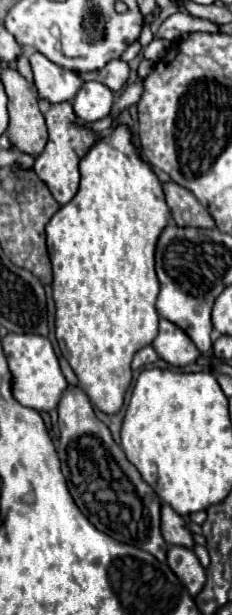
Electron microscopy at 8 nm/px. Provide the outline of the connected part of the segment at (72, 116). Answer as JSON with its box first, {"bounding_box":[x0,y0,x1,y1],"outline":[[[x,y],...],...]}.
{"bounding_box":[34,103,102,205],"outline":[[[58,103],[58,105],[50,105],[50,109],[44,113],[46,117],[46,127],[48,127],[48,143],[44,147],[44,151],[36,157],[36,163],[34,163],[34,171],[36,175],[48,185],[48,189],[52,191],[54,199],[60,203],[60,205],[66,205],[78,191],[78,163],[80,159],[88,153],[88,149],[102,137],[100,133],[92,131],[90,125],[86,123],[80,123],[72,105],[70,103]]]}

